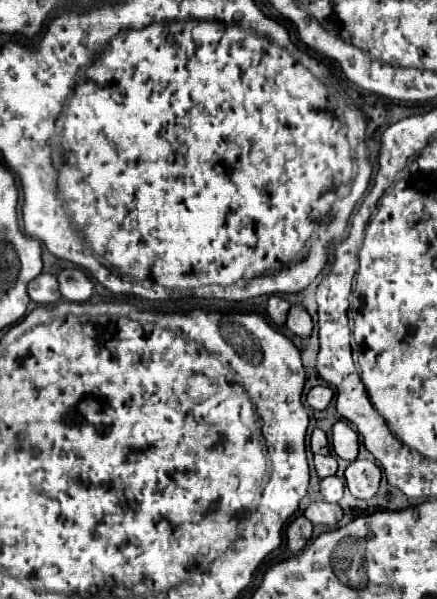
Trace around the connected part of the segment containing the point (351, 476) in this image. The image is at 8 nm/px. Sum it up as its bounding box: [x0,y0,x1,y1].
[346,461,380,499]

